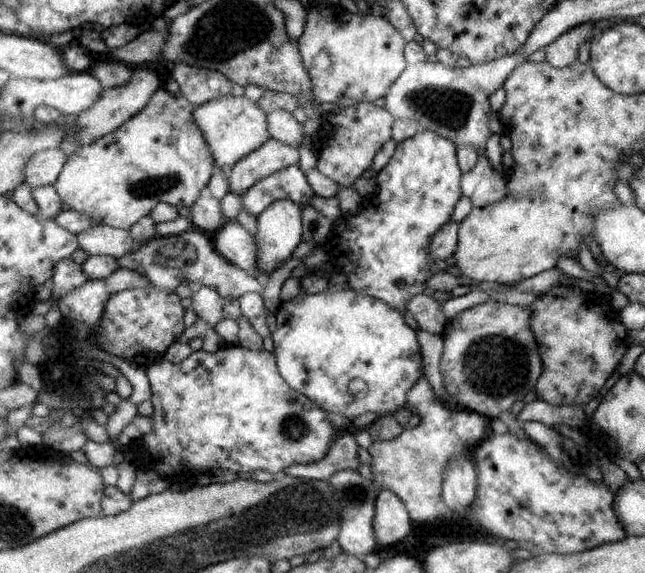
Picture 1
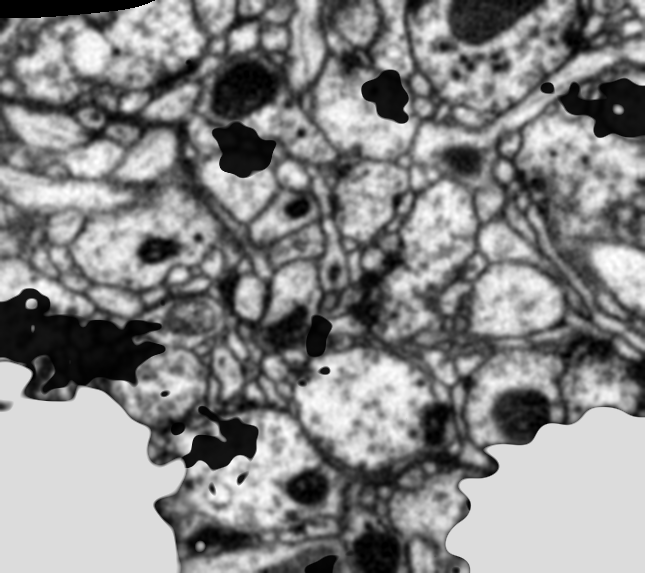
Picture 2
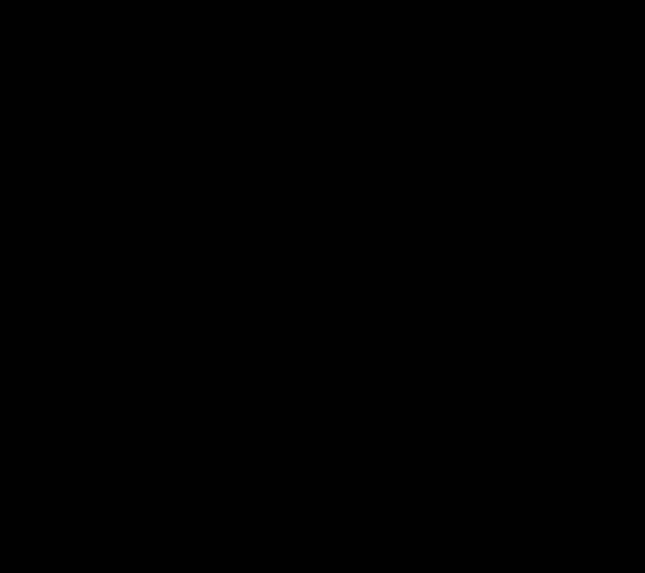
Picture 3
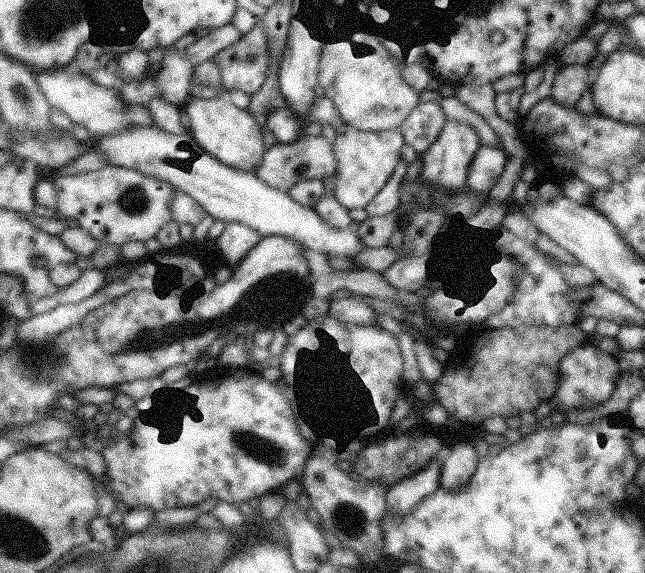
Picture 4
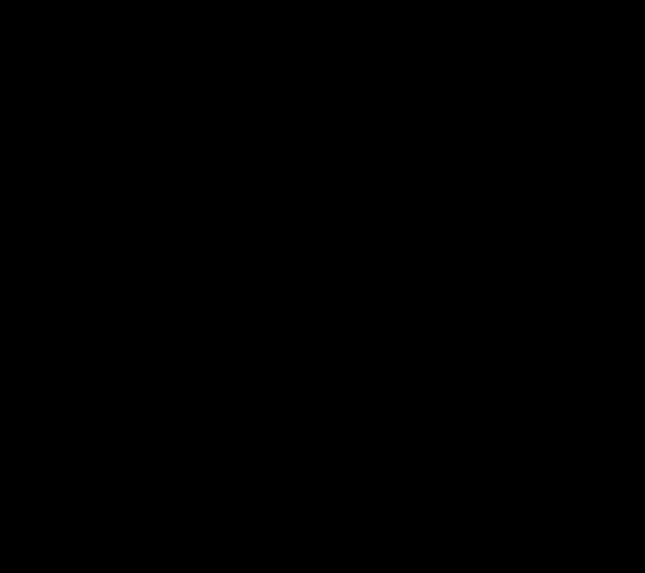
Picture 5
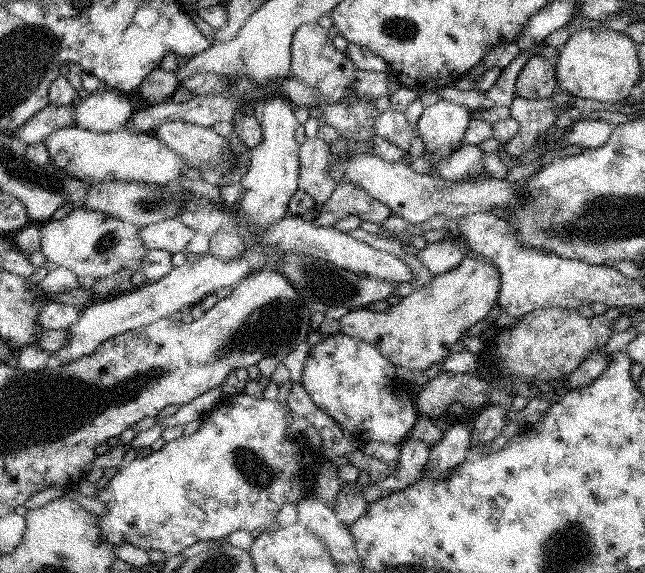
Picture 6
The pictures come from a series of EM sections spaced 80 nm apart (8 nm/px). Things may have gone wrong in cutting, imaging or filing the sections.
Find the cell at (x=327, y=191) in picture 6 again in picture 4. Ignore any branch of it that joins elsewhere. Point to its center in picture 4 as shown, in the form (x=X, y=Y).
(x=284, y=166)

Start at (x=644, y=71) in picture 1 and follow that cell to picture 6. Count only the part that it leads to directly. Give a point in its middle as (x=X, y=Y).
(x=598, y=64)

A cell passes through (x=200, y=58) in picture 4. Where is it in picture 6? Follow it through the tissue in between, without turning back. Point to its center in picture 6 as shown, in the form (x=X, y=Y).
(x=262, y=49)

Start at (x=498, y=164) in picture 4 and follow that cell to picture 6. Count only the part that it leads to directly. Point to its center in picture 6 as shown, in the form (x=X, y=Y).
(x=468, y=163)

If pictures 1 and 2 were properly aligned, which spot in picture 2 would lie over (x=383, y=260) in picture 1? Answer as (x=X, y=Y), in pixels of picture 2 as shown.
(x=403, y=316)

